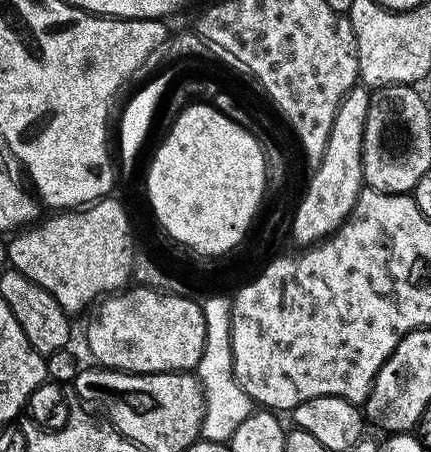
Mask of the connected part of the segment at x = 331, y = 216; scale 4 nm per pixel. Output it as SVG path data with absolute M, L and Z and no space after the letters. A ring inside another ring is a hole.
M364 86L352 88L343 98L339 114L335 114L335 122L327 138L327 150L323 152L317 173L309 180L312 187L297 218L296 234L300 240L321 240L333 235L351 214L363 190L363 130L367 126L370 95L370 89Z

